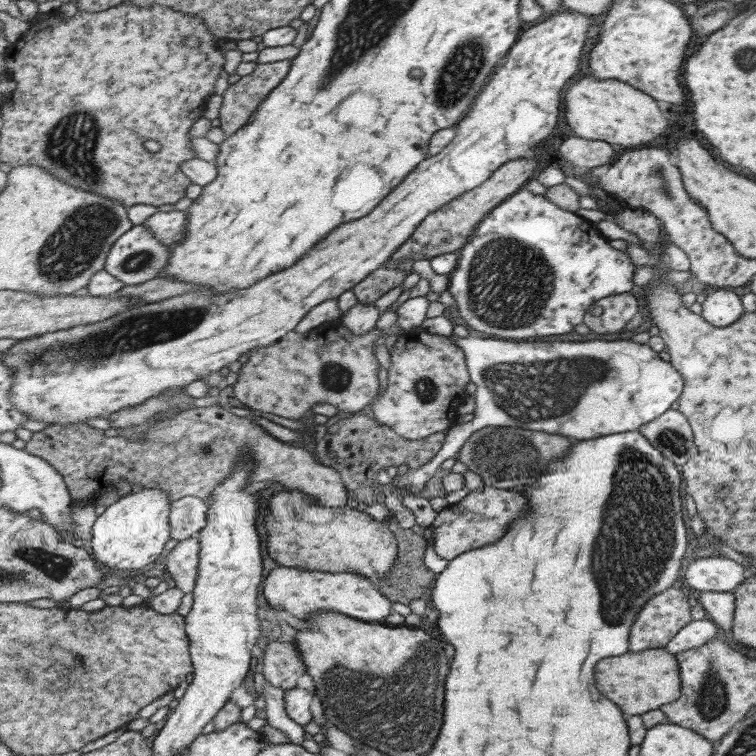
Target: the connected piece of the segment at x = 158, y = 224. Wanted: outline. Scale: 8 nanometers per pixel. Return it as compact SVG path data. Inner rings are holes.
M186 211L156 212L151 215L143 224L149 226L150 230L162 239L163 243L172 245L184 239L188 214Z

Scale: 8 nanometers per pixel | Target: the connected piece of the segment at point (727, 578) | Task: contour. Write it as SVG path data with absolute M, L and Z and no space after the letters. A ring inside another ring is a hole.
M703 557L686 566L684 578L687 589L731 593L747 574L744 566L725 557Z

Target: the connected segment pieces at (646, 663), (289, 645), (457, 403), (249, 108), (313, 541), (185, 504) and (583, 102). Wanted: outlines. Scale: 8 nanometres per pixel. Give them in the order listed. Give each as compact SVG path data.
M664 648L629 652L617 658L605 658L597 666L597 682L605 696L617 702L623 712L627 714L641 714L657 710L667 702L673 702L681 693L681 671L674 655L669 654Z
M281 639L267 645L261 667L265 680L285 691L296 688L297 680L308 672L298 646L293 641Z
M423 329L410 330L399 335L399 339L389 351L390 366L387 370L388 385L380 397L372 403L372 411L376 421L391 426L399 437L407 440L424 440L433 434L446 434L458 420L462 406L467 402L467 384L471 382L466 353L458 345L454 335L431 334Z
M291 59L272 64L259 64L257 70L228 86L228 89L223 93L222 106L219 112L219 127L224 131L226 137L237 133L250 121L259 105L286 80L286 76L291 71L291 66Z
M283 490L269 498L269 507L265 517L267 531L267 549L276 564L303 570L321 570L327 572L351 572L362 574L374 583L389 576L398 559L398 539L391 526L383 521L374 520L369 514L358 509L345 507L327 507L320 504L301 490Z
M185 496L172 504L170 514L171 537L177 542L199 536L208 525L209 503L198 496Z
M583 78L567 89L565 104L566 122L579 137L605 140L609 144L627 147L628 150L657 140L667 126L667 120L659 110L659 102L625 82L603 82L595 78Z

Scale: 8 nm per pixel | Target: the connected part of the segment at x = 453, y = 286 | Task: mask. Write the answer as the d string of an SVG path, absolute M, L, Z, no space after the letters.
M525 188L511 196L503 205L494 208L475 229L474 236L470 238L462 249L459 250L460 260L456 269L451 273L449 292L456 301L456 306L460 317L464 319L469 329L473 333L484 336L501 336L501 339L510 339L515 341L533 340L533 336L552 336L553 338L567 338L569 334L584 331L583 322L587 311L592 304L617 294L631 292L635 288L634 276L637 266L634 259L624 250L617 250L609 246L609 240L605 239L597 229L594 222L589 222L581 218L575 212L563 210L560 206L549 201L541 194L535 194Z

